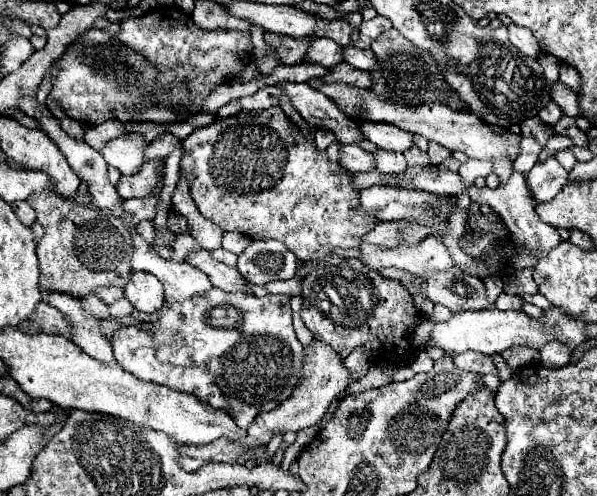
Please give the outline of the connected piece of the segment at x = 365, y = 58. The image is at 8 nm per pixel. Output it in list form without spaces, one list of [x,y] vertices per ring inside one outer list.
[[[343,47],[345,49],[345,63],[347,65],[351,65],[351,67],[355,67],[355,69],[361,69],[361,71],[369,71],[369,69],[373,69],[373,59],[375,59],[375,55],[373,55],[373,51],[369,51],[369,49],[359,49],[359,47]]]

